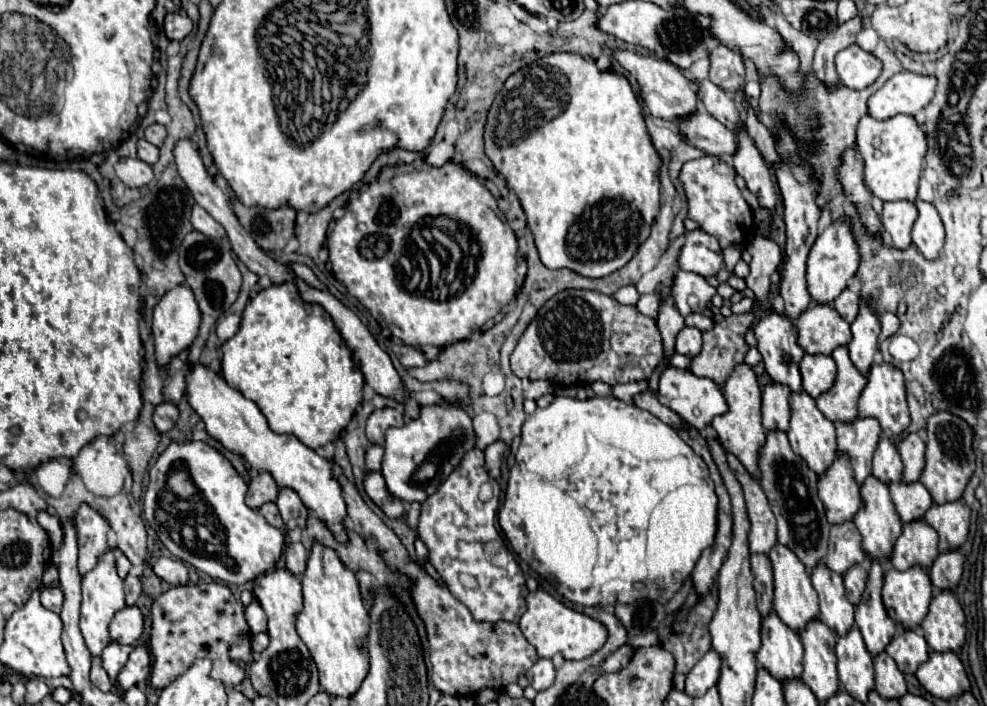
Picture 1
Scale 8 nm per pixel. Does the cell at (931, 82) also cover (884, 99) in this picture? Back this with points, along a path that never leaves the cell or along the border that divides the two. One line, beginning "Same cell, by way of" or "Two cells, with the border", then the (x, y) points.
Same cell, by way of (896, 96), (888, 102)

